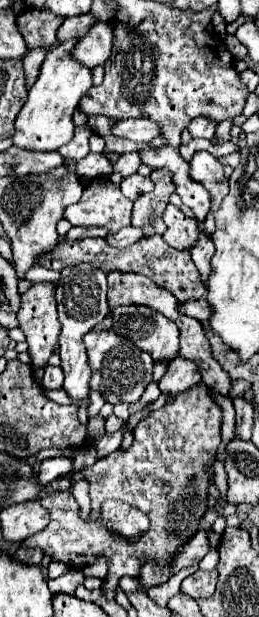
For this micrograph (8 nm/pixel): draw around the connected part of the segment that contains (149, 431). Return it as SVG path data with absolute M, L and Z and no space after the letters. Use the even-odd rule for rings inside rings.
M197 384L187 392L177 394L175 398L169 398L165 402L165 406L157 412L151 412L147 418L143 418L137 426L135 426L135 438L133 444L127 450L115 450L109 456L97 460L93 466L81 470L81 472L71 472L71 486L77 480L87 480L89 482L89 494L91 494L91 514L89 520L81 518L81 510L79 504L71 492L71 486L67 490L57 490L53 494L47 494L45 490L39 492L39 502L43 508L49 510L51 520L49 526L29 538L25 538L21 542L23 548L41 548L47 556L51 556L55 562L63 562L73 570L83 570L85 566L91 566L97 558L105 556L109 562L109 572L103 580L103 594L107 600L115 600L115 592L119 586L121 576L133 576L139 578L141 568L147 560L155 560L159 566L161 564L171 564L173 554L177 554L199 530L199 524L209 508L209 472L207 468L211 468L215 464L215 456L217 456L217 448L221 444L221 408L213 402L209 388L205 384ZM109 498L117 498L123 502L129 502L131 506L139 508L141 512L147 514L147 518L151 520L151 526L147 532L143 532L137 538L127 538L127 536L115 536L111 530L107 530L105 526L97 524L97 518L101 516L101 504Z

